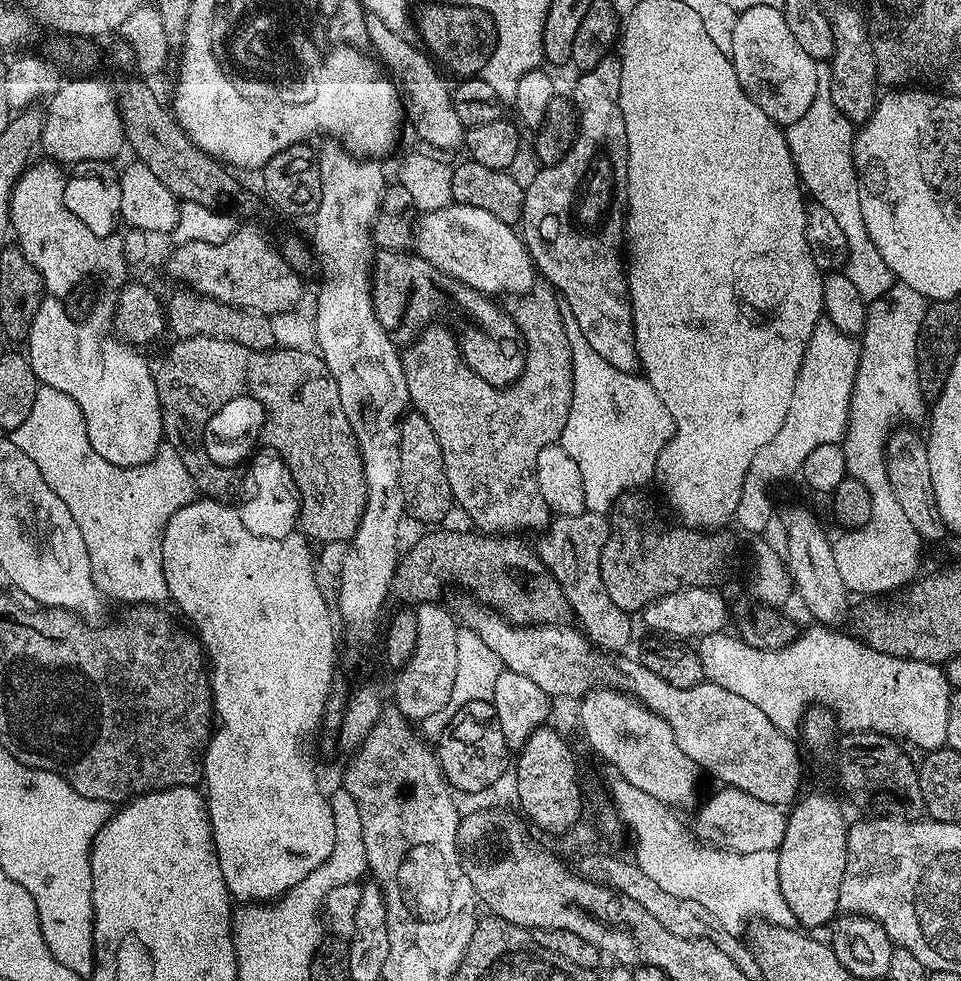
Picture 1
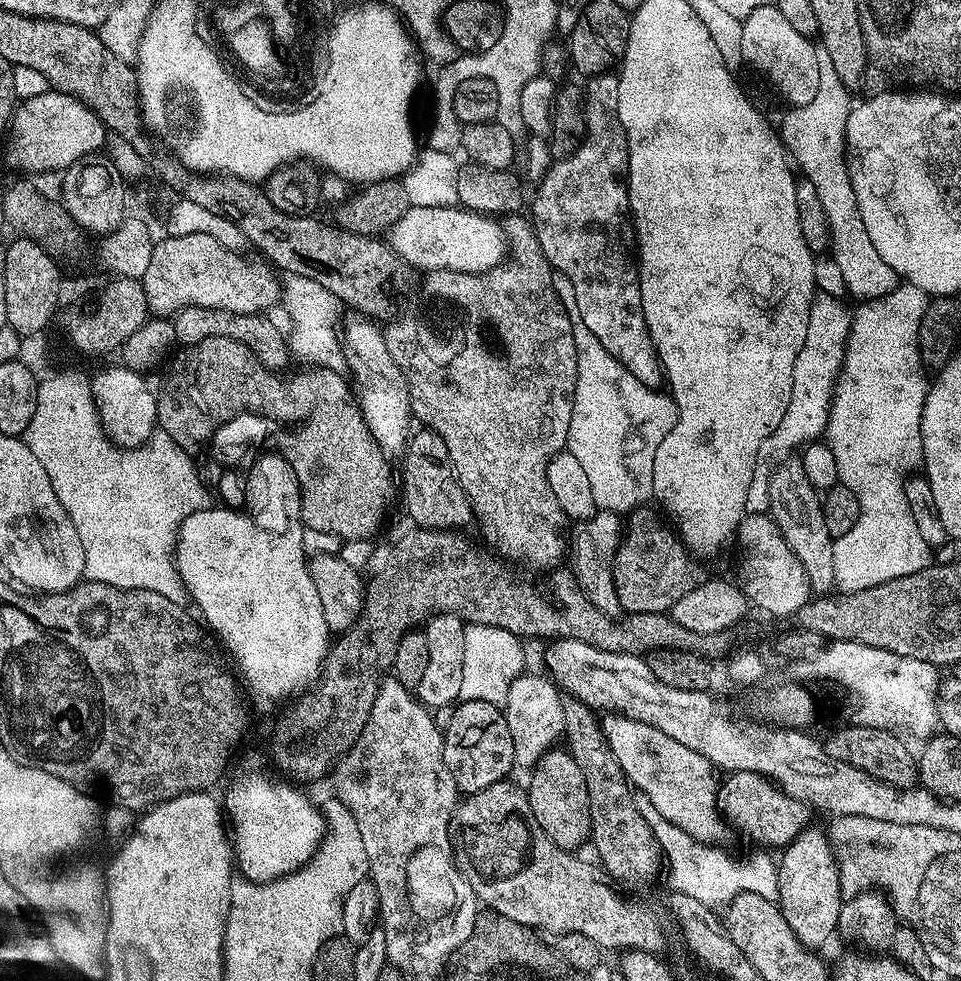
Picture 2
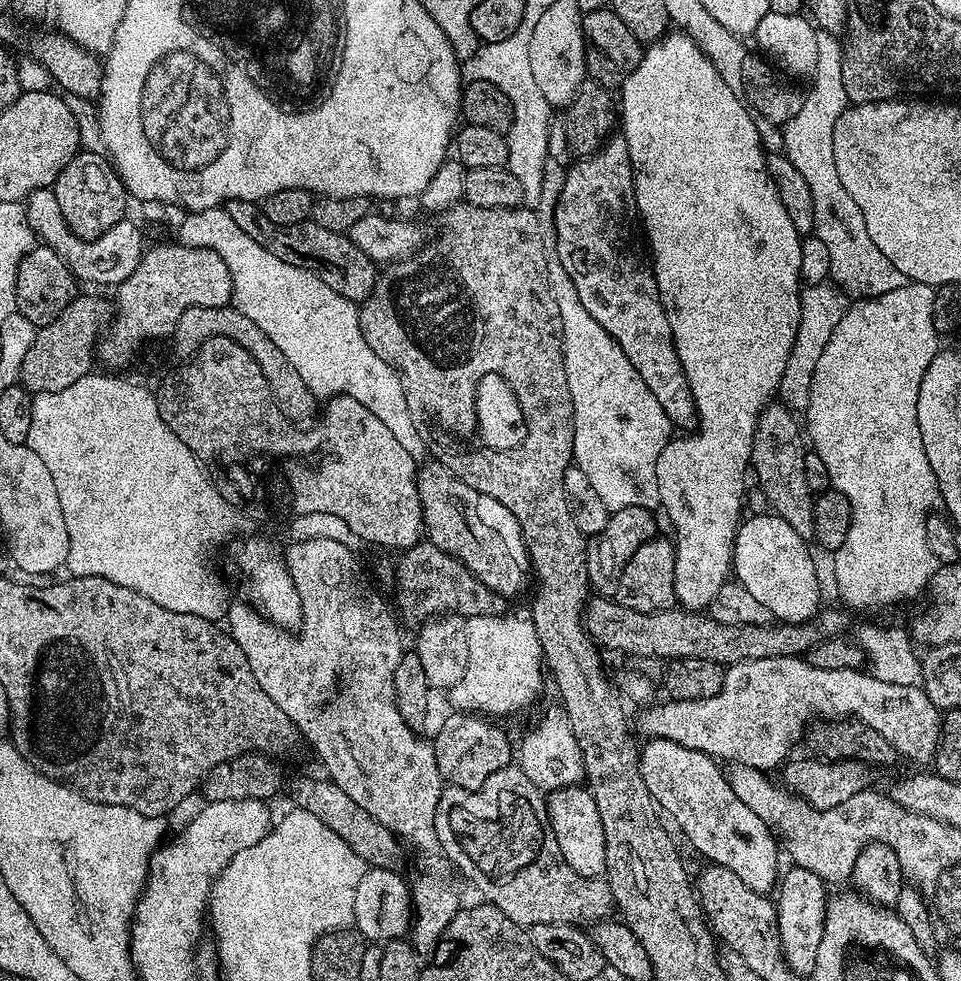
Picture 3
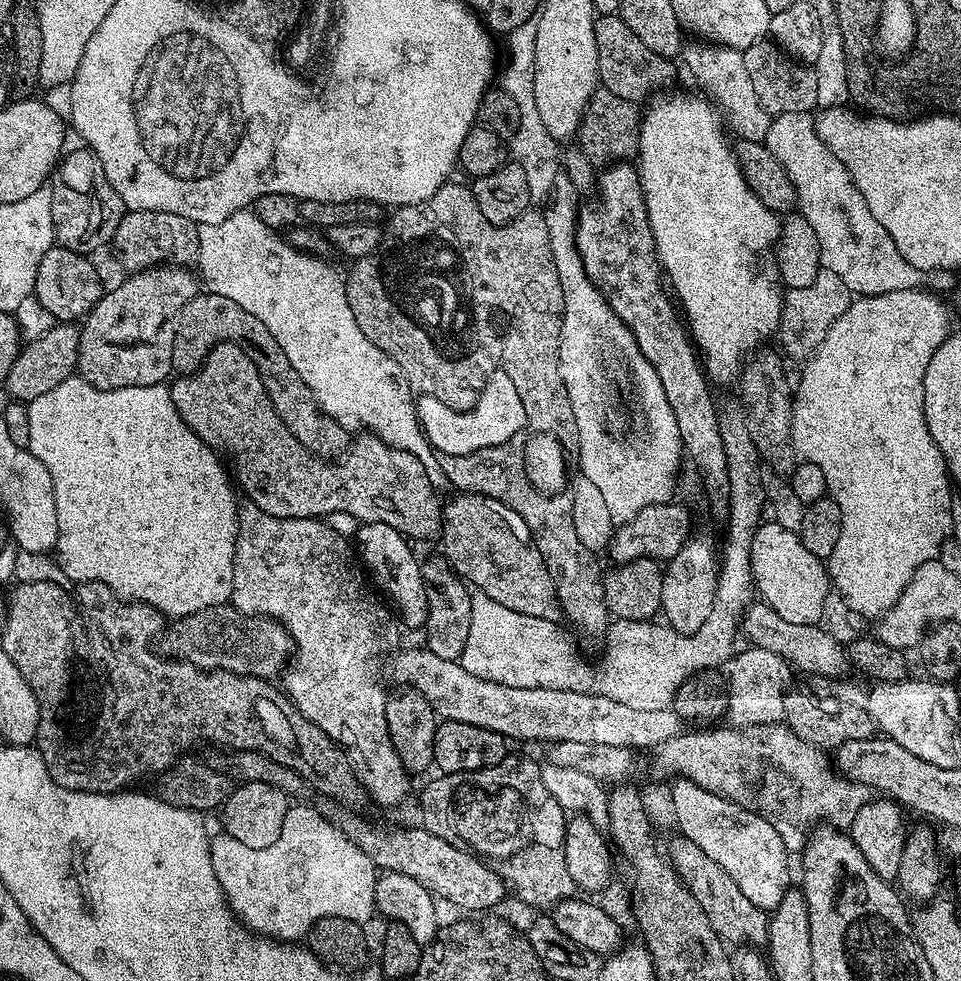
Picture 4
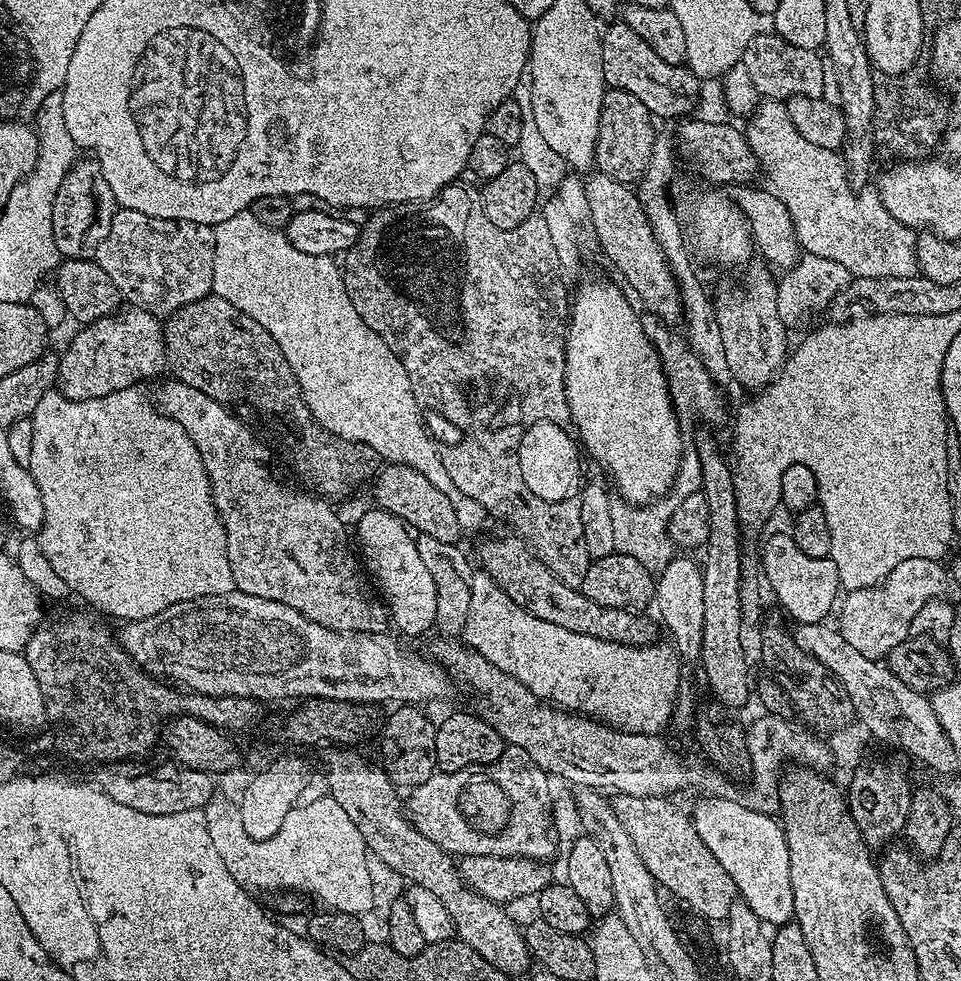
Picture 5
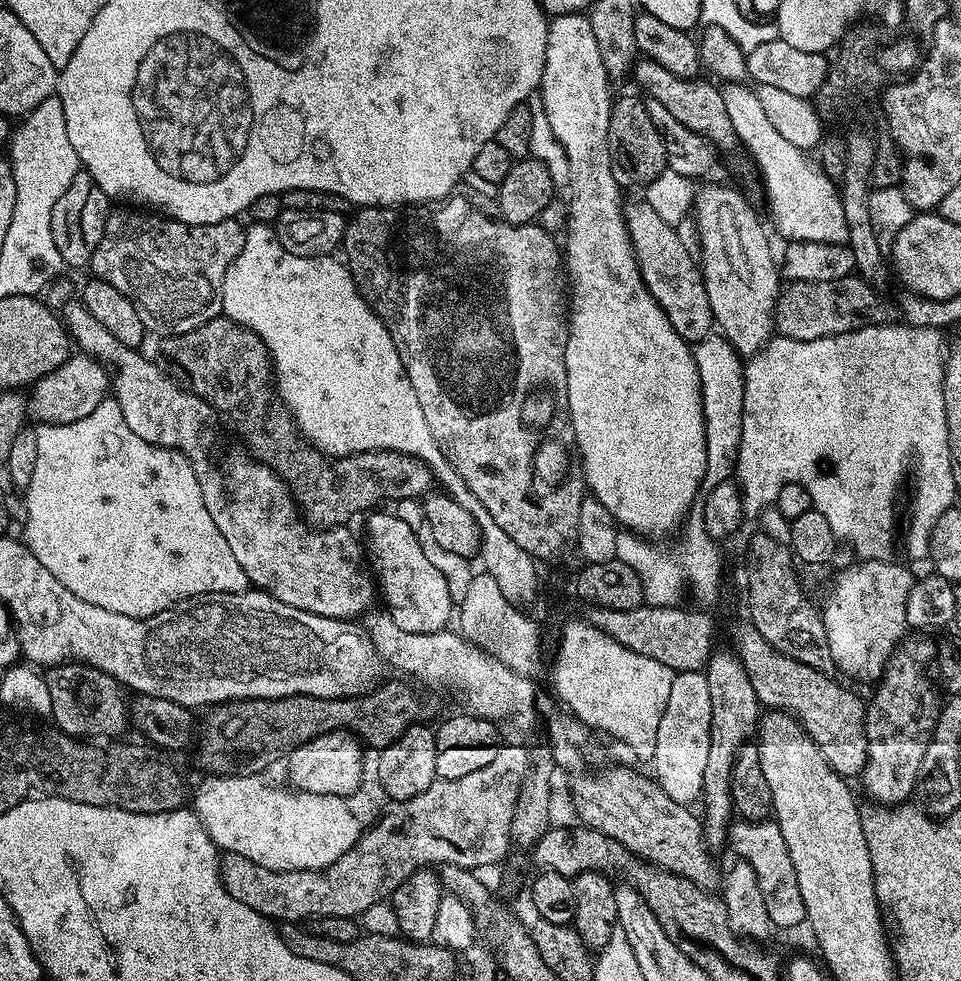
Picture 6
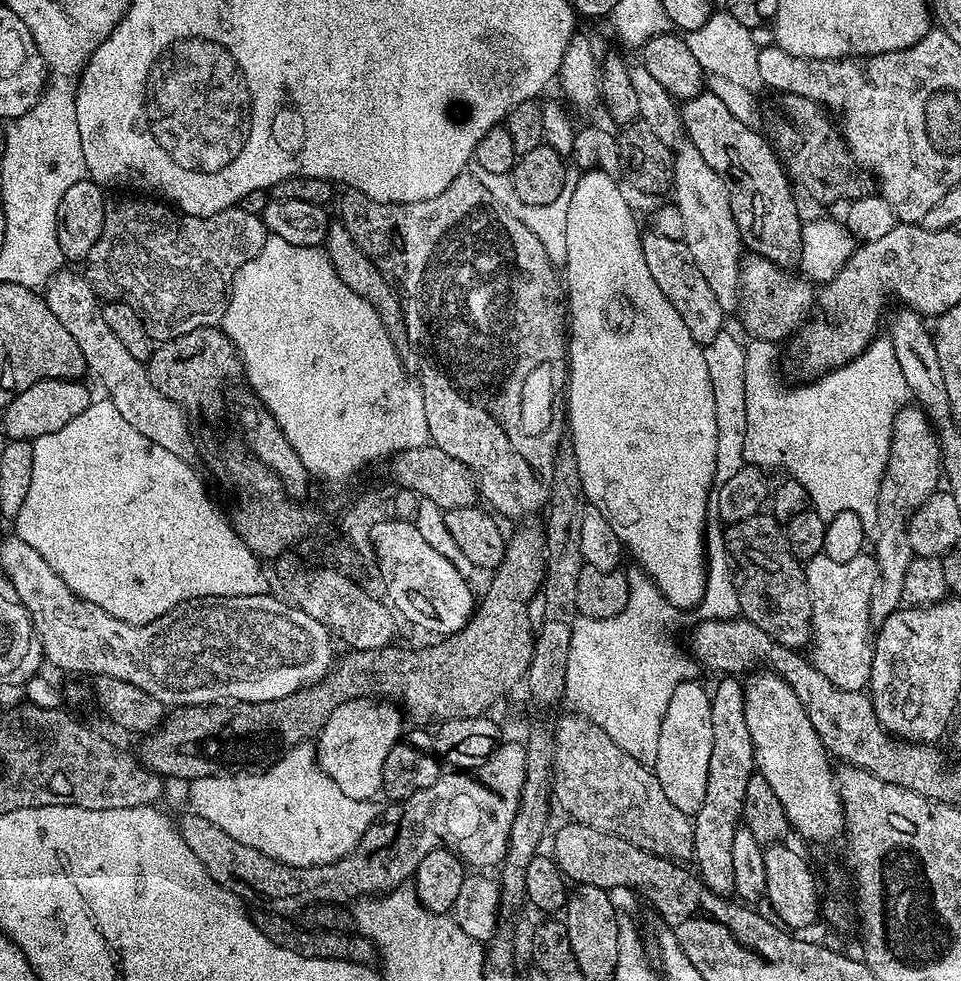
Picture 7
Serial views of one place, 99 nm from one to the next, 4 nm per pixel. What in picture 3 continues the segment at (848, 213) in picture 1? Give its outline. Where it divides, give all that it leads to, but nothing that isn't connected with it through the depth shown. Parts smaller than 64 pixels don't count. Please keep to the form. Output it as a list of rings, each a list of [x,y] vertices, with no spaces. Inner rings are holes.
[[[822,34],[818,35],[818,46],[818,66],[811,77],[812,89],[807,89],[802,110],[798,110],[798,114],[794,114],[794,118],[786,121],[782,128],[764,116],[756,116],[756,129],[765,153],[783,153],[790,162],[794,162],[794,167],[810,185],[814,204],[840,204],[847,210],[854,198],[846,190],[846,186],[842,186],[842,178],[838,178],[840,167],[836,165],[834,158],[834,122],[838,122],[845,108],[849,107],[849,102],[846,98],[846,86],[842,86],[842,66],[836,44]],[[780,132],[784,132],[784,136]]]

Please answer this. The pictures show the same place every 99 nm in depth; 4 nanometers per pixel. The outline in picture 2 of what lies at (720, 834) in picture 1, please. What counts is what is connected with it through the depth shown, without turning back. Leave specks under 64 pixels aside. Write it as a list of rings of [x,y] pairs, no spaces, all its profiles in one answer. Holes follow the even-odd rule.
[[[758,772],[725,775],[718,788],[718,804],[733,825],[738,824],[748,835],[764,844],[787,846],[809,823],[804,813],[805,802],[788,795],[779,784]]]

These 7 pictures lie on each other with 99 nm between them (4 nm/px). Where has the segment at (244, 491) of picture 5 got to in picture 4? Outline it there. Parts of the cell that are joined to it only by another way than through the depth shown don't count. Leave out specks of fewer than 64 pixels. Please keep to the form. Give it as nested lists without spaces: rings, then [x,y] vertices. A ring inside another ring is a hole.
[[[250,502],[245,503],[239,509],[230,604],[245,618],[267,618],[287,628],[292,636],[296,665],[285,667],[282,673],[284,695],[311,724],[343,748],[371,803],[373,800],[384,808],[392,808],[407,798],[410,773],[390,740],[390,730],[386,726],[389,693],[380,685],[380,672],[376,667],[380,664],[379,656],[387,657],[401,643],[402,628],[393,613],[372,597],[373,589],[366,583],[365,573],[354,559],[349,541],[347,544],[324,523],[320,518],[276,518]]]

